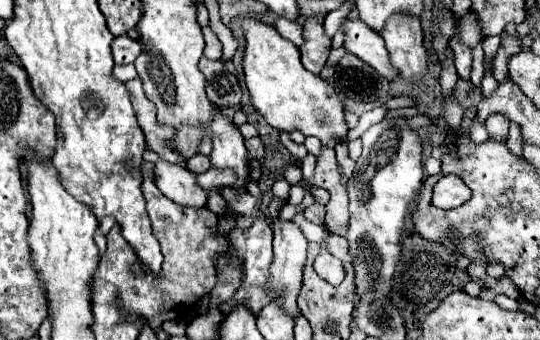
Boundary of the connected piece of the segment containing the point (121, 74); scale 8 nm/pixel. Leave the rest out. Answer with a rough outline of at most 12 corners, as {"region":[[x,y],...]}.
{"region":[[134,64],[115,65],[113,77],[127,83],[137,76]]}

